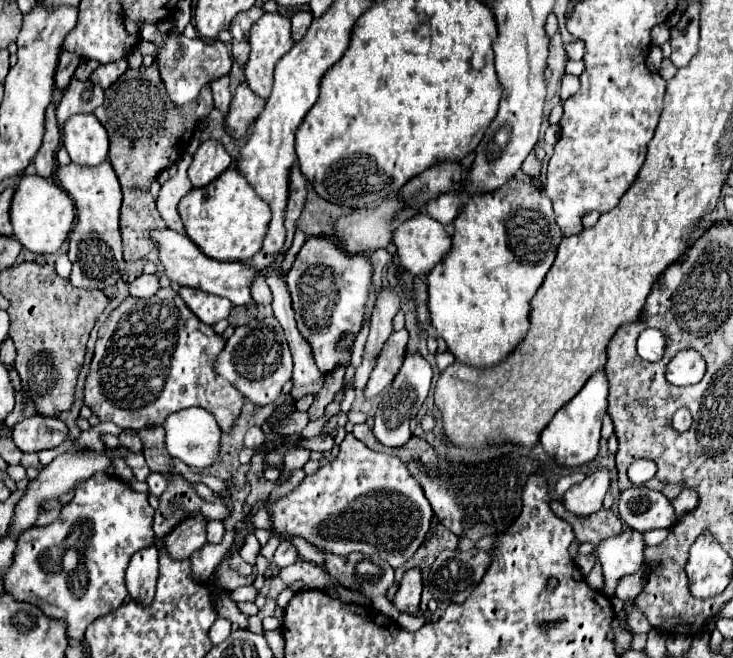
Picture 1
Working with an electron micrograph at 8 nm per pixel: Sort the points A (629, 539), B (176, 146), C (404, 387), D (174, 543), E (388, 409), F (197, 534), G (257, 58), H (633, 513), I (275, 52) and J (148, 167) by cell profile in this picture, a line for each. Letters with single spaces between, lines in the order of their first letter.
A
B J
C E
D F
G I
H

